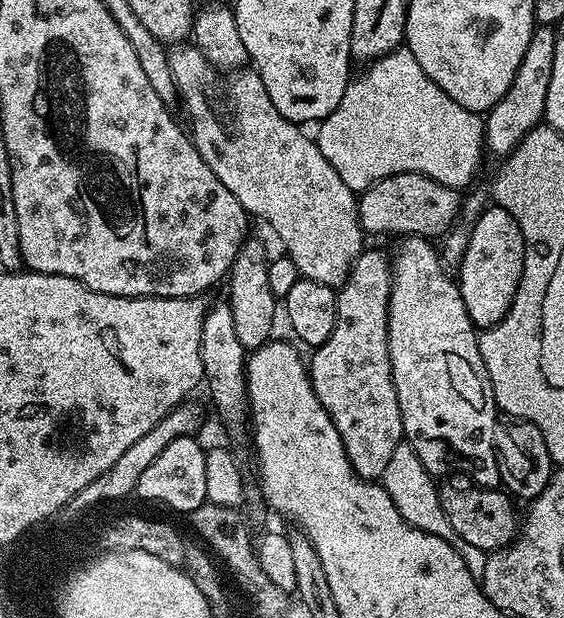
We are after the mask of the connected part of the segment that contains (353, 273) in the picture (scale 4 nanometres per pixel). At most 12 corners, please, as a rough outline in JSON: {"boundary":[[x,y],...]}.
{"boundary":[[362,250],[309,380],[361,479],[403,441],[391,259]]}

